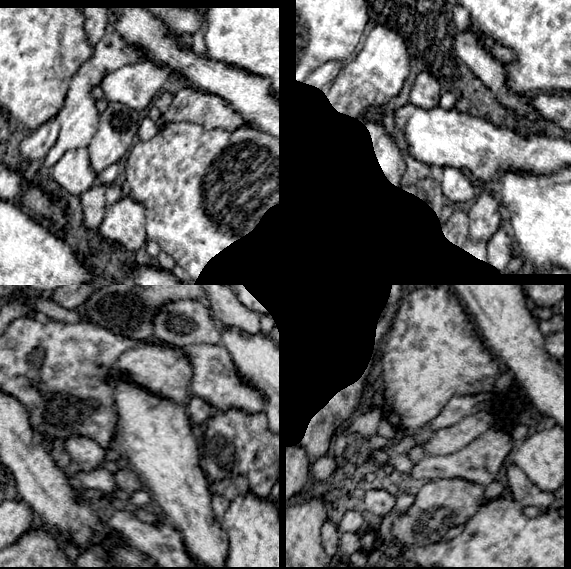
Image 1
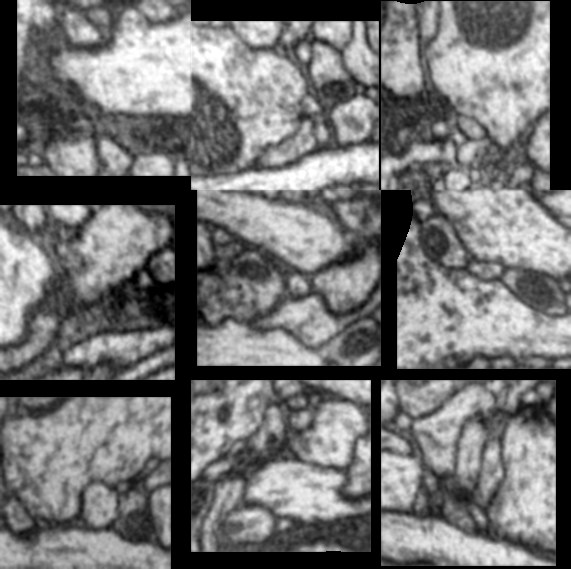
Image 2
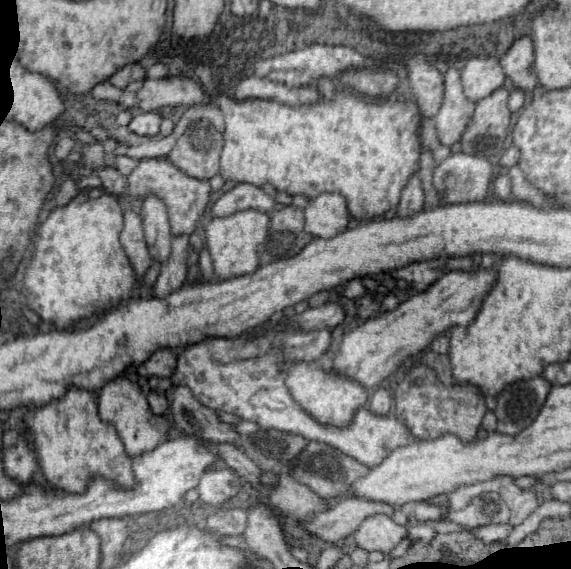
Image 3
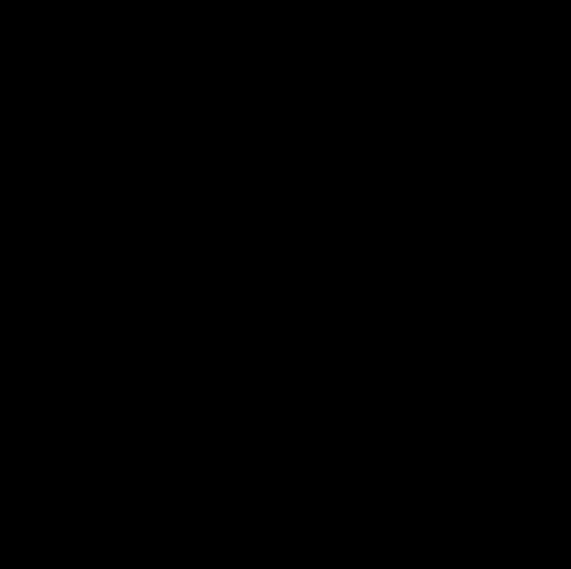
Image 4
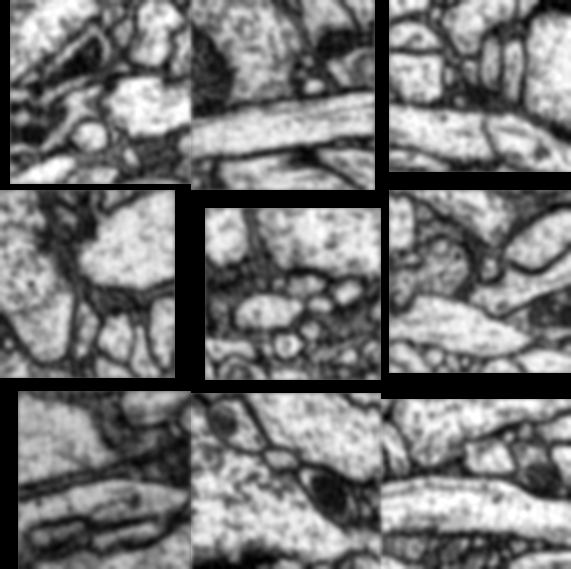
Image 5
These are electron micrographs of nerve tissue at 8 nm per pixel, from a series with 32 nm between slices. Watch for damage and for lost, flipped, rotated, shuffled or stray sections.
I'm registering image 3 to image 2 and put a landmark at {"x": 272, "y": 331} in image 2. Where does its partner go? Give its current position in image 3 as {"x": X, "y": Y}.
{"x": 412, "y": 450}

